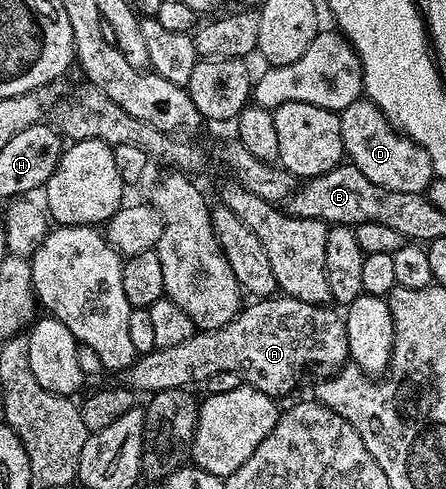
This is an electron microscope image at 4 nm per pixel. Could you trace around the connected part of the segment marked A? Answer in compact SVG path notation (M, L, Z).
M278 293L273 297L262 297L254 304L243 306L236 318L228 321L214 331L199 330L188 341L180 341L180 345L159 347L149 351L147 355L138 355L134 364L127 367L124 372L125 382L135 392L153 393L172 389L173 387L189 388L190 382L205 384L206 380L216 377L227 371L238 375L243 384L250 384L261 393L273 397L286 395L302 378L306 371L311 371L317 377L329 377L335 371L341 371L347 366L350 350L348 349L348 333L346 321L341 314L338 315L326 305L296 301L292 297Z

